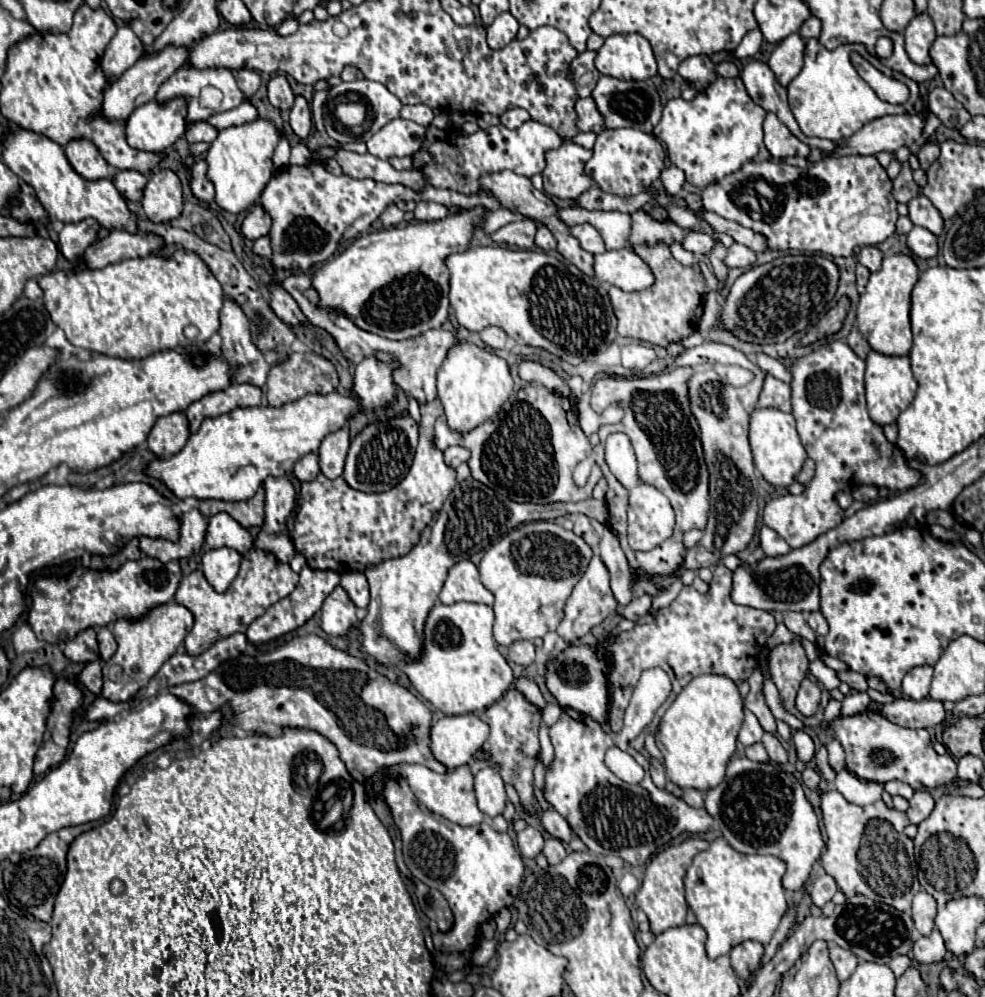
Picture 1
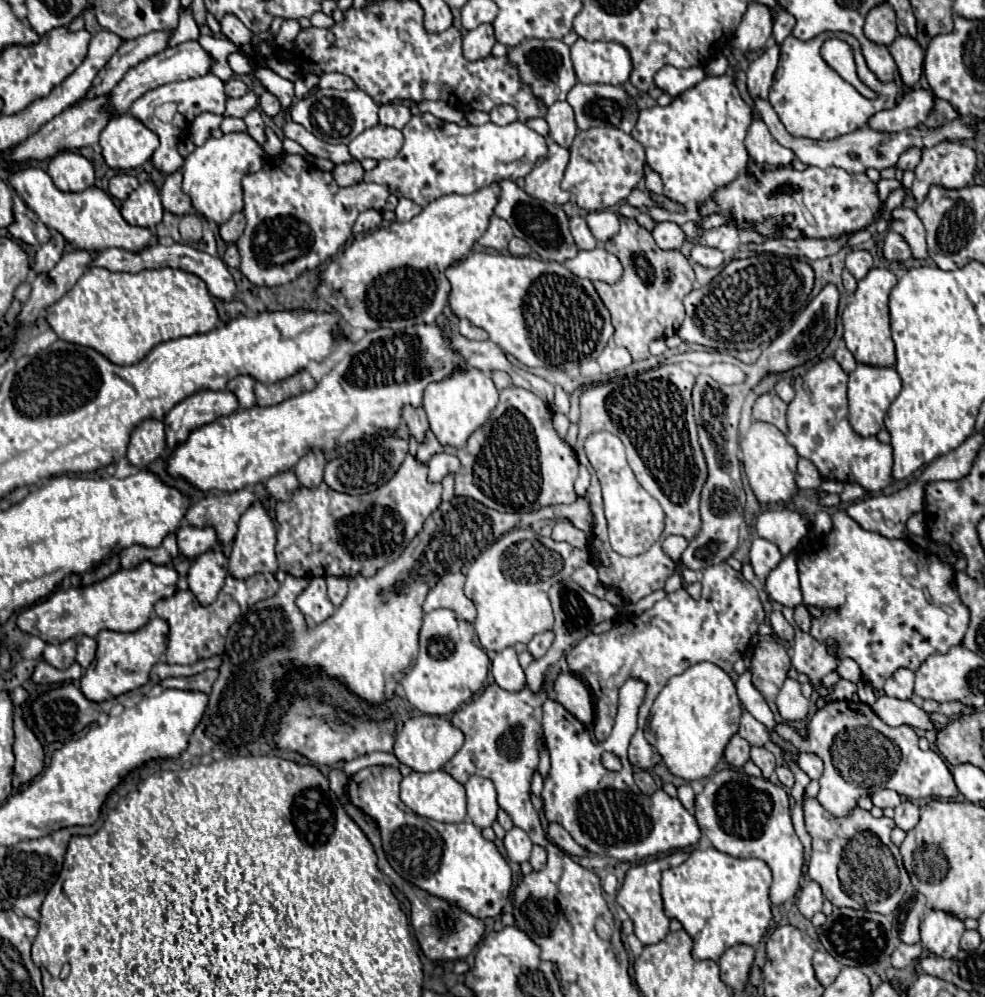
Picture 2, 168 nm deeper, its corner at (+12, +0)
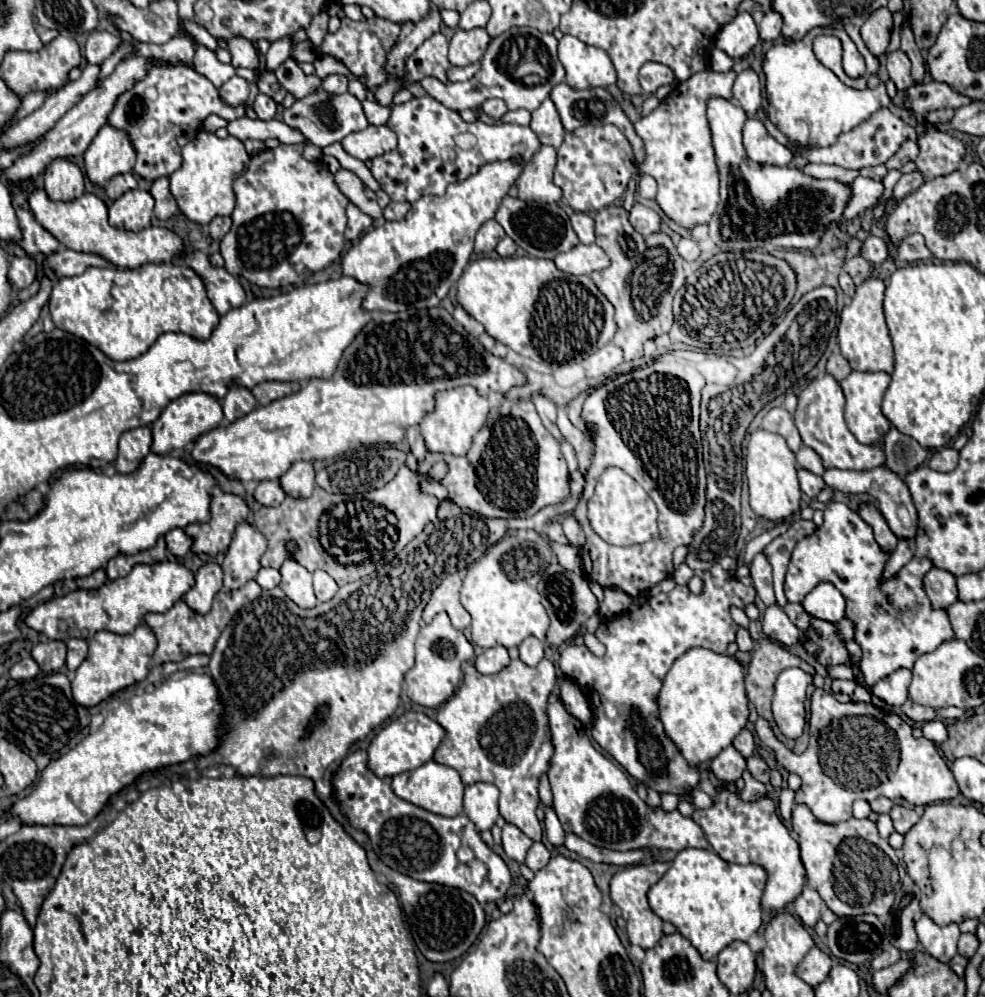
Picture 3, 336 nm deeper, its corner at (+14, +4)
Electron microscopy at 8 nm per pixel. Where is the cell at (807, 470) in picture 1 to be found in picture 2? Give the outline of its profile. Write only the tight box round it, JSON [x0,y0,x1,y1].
[796,458,822,488]

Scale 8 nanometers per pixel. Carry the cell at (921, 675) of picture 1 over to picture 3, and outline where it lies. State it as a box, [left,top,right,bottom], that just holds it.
[870,668,912,710]

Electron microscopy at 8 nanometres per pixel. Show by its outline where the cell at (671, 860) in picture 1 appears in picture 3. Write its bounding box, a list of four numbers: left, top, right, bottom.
[610,862,668,950]

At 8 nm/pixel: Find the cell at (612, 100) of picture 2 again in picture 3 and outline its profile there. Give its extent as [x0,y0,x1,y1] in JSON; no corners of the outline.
[550,82,644,166]

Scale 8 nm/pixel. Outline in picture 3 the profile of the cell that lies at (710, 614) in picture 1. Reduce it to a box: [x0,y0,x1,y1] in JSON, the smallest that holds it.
[560,564,756,798]

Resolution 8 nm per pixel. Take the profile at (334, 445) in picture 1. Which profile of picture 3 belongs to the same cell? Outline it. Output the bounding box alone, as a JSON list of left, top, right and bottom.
[282,462,314,498]

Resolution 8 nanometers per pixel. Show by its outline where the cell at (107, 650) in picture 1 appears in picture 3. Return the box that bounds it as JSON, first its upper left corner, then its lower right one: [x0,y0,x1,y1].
[66,638,88,670]

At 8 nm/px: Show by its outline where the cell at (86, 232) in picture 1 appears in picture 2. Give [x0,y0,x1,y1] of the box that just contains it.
[32,230,66,274]

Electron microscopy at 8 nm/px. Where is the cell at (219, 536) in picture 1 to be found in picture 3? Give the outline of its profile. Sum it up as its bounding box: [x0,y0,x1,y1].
[166,528,192,558]

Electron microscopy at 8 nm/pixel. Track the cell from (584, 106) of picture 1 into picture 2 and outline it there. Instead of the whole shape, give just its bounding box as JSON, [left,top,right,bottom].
[546,102,578,148]

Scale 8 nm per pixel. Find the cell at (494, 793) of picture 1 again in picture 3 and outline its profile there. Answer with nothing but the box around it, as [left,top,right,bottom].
[464,784,498,830]

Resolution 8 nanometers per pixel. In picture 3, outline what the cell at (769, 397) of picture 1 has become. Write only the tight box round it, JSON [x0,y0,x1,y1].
[762,408,802,452]

